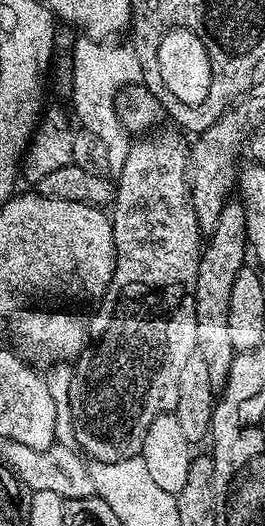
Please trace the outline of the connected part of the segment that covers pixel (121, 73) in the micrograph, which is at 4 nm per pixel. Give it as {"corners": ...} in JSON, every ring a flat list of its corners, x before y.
{"corners":[[87,36,77,37,70,52,72,57,72,106,83,129,100,137,107,145,109,155,109,175,117,178,122,172,130,138,120,118,116,115,116,99,123,87,141,83,141,65,137,54,129,43,114,44,91,39]]}

